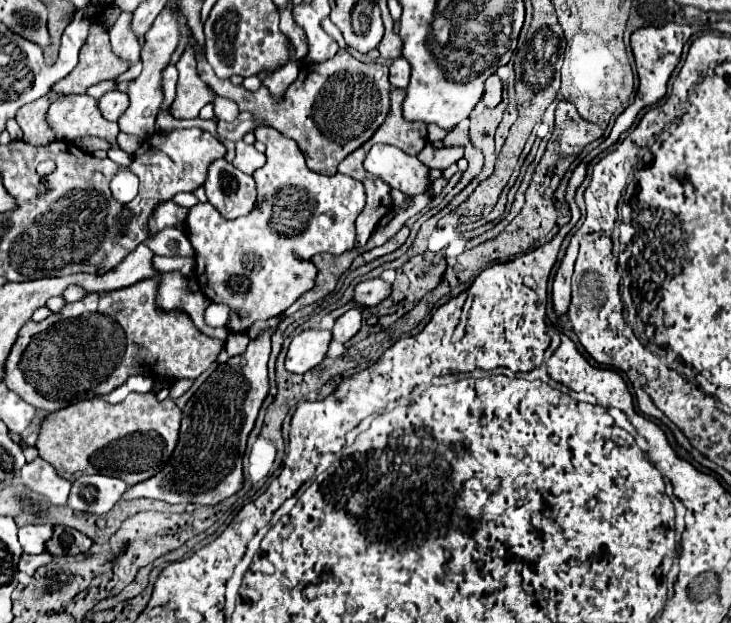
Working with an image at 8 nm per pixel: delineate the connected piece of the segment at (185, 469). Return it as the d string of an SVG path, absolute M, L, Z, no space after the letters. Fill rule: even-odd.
M269 333L251 341L247 351L219 365L211 377L199 387L195 397L183 409L179 445L171 461L147 481L127 487L123 499L161 499L167 503L217 505L243 487L243 453L247 435L251 433L257 413L269 393L267 361L271 353Z

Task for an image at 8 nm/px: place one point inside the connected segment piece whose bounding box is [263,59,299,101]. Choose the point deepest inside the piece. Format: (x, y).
(277, 83)

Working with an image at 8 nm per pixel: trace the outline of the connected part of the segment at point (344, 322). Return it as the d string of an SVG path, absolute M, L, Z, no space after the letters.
M349 309L343 313L333 325L333 339L335 341L349 341L361 329L361 309Z

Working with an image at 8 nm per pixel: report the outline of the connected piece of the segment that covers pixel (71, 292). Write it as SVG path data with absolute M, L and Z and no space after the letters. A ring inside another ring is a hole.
M71 285L69 289L65 289L63 291L63 299L65 299L65 303L75 303L75 301L79 301L79 299L83 299L87 295L87 291L83 291L81 287L77 287L77 285Z

